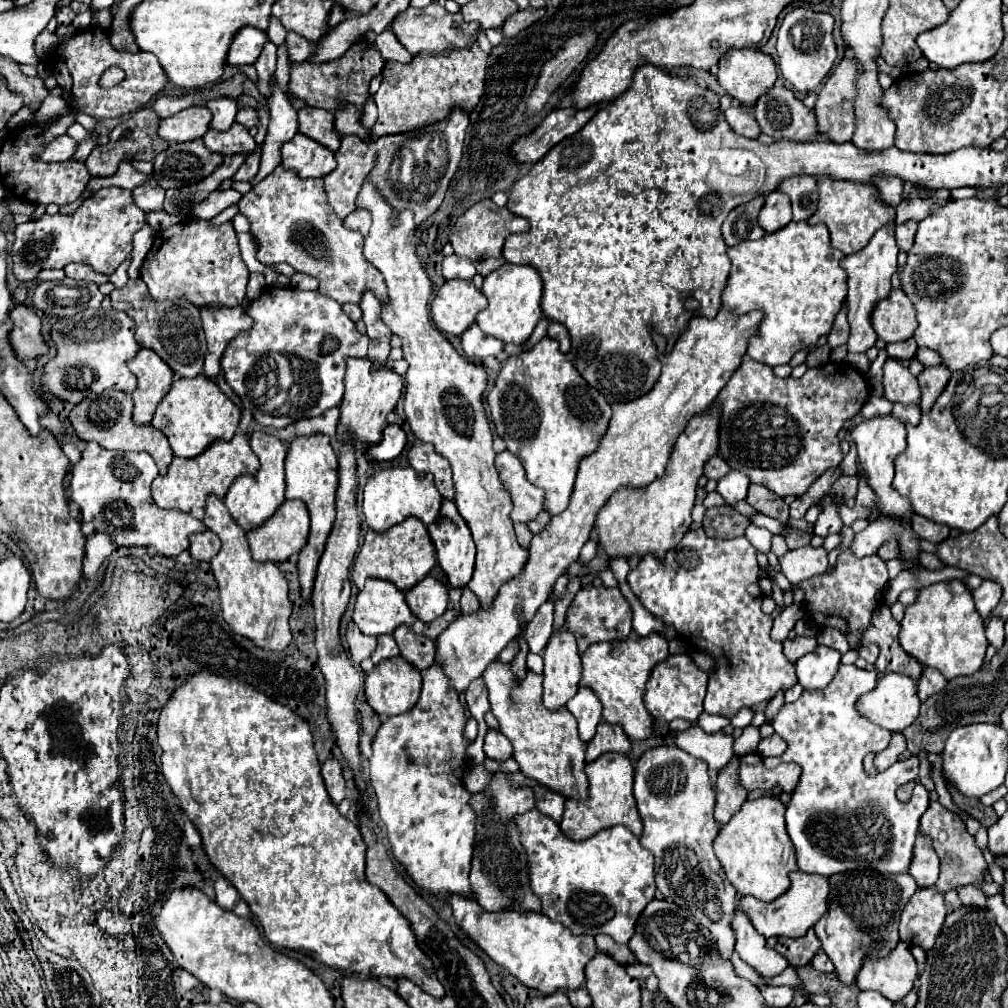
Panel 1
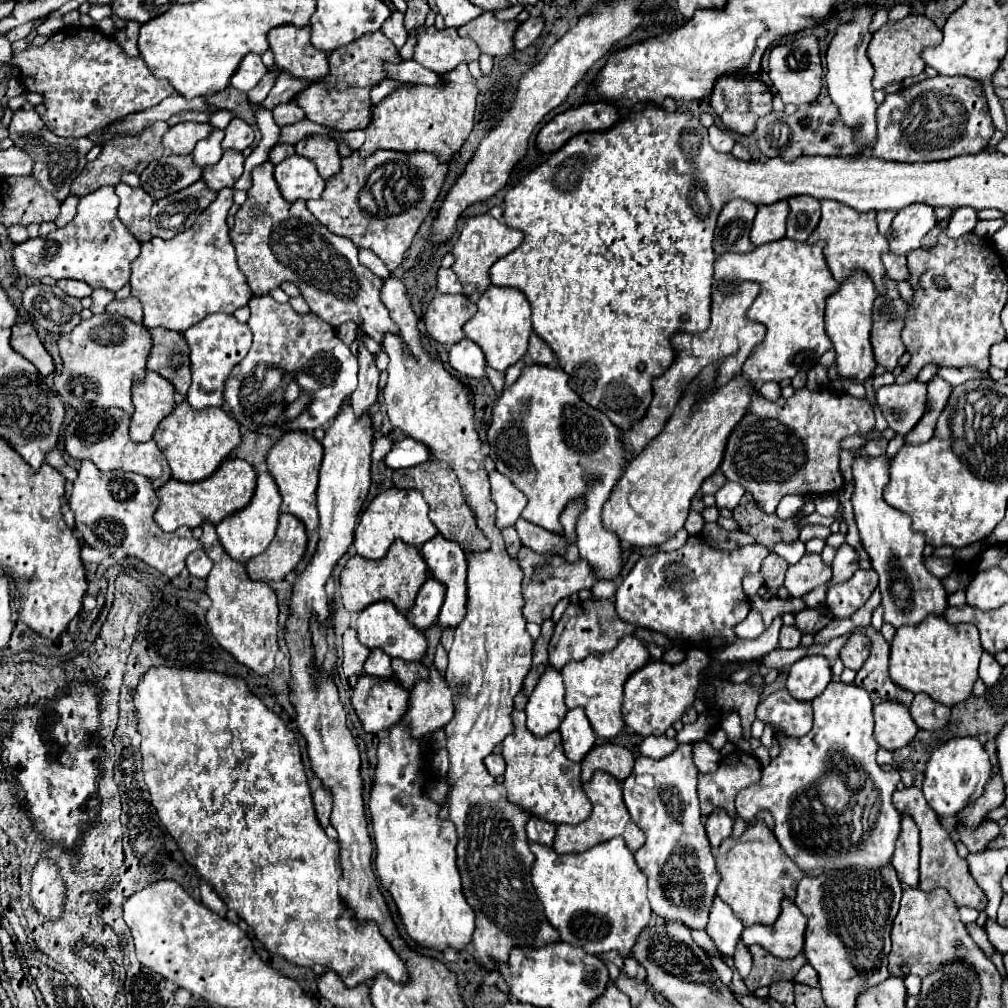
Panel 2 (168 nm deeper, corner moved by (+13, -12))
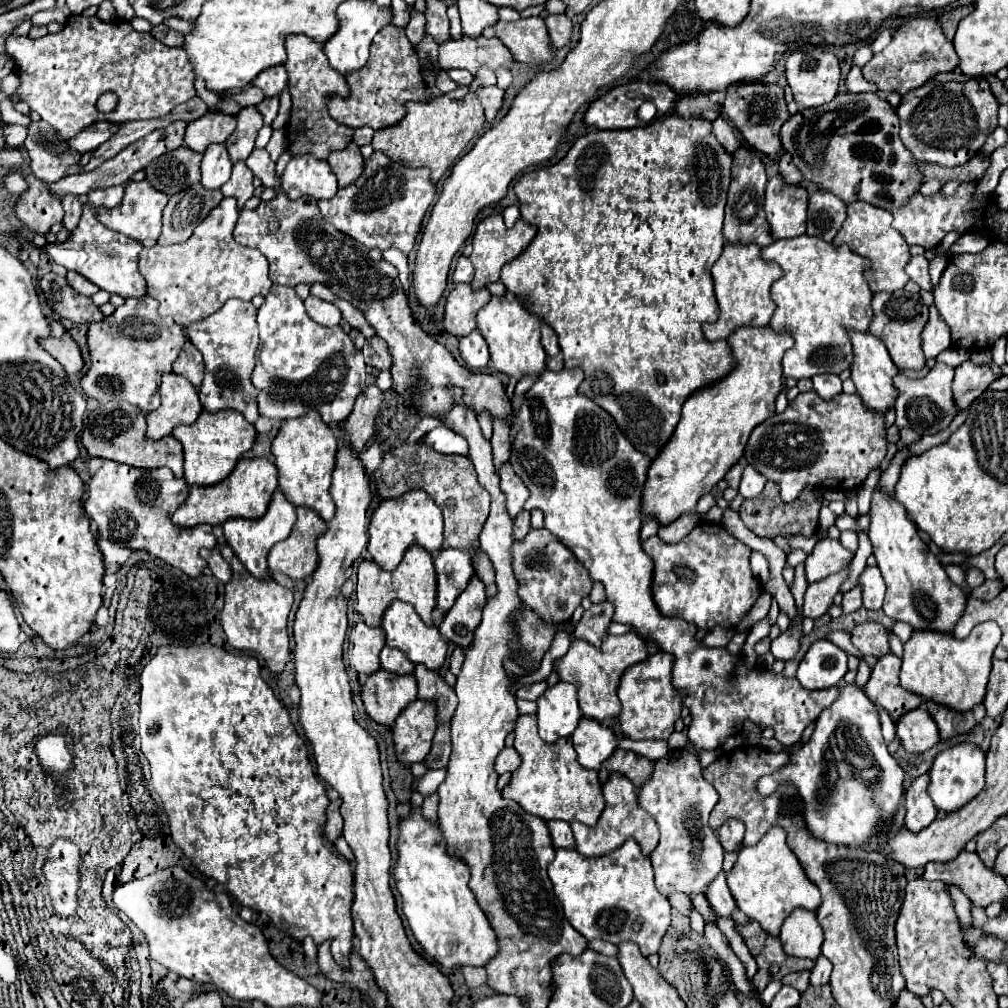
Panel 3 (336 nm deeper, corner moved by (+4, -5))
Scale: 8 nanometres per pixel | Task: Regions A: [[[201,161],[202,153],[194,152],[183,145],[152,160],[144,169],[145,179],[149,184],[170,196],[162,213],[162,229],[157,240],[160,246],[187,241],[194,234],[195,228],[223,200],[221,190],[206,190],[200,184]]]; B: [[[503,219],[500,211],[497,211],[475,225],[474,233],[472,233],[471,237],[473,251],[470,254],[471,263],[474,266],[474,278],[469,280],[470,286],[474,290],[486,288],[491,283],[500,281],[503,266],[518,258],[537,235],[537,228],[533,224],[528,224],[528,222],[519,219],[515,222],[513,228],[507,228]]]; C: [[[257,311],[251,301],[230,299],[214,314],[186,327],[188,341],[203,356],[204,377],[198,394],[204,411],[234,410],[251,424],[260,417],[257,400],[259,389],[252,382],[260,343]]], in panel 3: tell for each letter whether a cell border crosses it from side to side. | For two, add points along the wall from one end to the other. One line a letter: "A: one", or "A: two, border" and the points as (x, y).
A: two, border (199, 183), (194, 183), (184, 189), (180, 189), (170, 197)
B: one
C: one

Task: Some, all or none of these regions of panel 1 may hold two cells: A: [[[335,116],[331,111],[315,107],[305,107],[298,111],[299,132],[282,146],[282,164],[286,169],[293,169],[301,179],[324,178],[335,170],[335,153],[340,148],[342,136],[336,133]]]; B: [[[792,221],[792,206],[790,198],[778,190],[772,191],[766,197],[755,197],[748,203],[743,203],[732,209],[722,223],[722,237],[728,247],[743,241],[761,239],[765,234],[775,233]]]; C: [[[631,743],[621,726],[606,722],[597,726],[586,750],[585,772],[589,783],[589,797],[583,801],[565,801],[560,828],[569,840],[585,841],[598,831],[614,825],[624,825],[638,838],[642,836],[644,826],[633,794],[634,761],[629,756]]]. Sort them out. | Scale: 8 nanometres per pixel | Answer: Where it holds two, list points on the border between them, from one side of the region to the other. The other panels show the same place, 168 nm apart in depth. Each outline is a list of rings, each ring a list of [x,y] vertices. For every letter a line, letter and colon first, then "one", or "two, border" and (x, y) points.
A: two, border (299, 132), (310, 136), (326, 146), (334, 154)
B: two, border (765, 197), (757, 216), (758, 224), (765, 233)
C: two, border (628, 755), (609, 751), (603, 753), (595, 760), (586, 763)

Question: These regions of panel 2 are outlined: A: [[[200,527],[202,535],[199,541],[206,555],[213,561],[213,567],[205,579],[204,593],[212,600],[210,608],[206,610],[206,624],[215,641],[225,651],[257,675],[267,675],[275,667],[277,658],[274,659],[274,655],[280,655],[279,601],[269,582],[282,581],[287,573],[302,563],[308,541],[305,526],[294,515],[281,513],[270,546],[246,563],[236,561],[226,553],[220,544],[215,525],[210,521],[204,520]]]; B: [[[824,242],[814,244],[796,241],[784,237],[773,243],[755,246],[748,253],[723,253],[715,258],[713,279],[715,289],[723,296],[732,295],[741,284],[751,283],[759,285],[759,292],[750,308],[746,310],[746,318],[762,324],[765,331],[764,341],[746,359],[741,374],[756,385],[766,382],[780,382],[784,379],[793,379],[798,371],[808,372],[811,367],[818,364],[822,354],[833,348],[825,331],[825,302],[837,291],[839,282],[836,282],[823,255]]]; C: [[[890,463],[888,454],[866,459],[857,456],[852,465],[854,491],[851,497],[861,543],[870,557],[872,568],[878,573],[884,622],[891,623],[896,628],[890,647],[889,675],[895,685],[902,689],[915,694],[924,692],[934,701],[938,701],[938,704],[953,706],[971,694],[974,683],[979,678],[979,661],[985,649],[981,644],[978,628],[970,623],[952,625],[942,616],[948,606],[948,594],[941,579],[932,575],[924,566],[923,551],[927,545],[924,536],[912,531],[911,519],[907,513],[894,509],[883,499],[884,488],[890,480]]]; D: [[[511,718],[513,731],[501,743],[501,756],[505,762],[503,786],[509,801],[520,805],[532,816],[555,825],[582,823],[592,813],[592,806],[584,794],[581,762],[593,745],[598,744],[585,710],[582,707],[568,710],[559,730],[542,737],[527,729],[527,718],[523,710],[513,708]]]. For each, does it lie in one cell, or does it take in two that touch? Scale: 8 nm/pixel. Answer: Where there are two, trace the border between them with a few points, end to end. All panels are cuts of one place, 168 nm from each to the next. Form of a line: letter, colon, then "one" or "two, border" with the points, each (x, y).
A: two, border (245, 563), (245, 573), (249, 578), (268, 582)
B: one
C: two, border (941, 615), (930, 613), (915, 624), (902, 625), (896, 628)
D: two, border (559, 730), (560, 745), (563, 752), (571, 760), (580, 763)

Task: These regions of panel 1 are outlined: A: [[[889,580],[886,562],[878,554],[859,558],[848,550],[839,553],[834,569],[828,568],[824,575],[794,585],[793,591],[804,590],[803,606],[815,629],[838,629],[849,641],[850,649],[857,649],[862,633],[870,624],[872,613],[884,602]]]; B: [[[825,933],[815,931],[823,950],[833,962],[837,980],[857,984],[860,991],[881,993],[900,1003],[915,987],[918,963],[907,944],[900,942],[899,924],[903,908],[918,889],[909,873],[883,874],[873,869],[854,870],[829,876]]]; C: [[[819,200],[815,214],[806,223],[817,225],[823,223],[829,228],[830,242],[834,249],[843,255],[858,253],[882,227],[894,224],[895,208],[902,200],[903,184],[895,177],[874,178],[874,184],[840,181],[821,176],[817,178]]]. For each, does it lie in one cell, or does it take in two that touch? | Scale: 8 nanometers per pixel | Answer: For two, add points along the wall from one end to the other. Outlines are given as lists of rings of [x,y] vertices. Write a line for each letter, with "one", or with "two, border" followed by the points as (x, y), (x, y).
A: one
B: two, border (900, 942), (889, 956), (876, 960), (868, 957), (856, 974), (856, 983)
C: two, border (873, 184), (878, 195), (894, 208)

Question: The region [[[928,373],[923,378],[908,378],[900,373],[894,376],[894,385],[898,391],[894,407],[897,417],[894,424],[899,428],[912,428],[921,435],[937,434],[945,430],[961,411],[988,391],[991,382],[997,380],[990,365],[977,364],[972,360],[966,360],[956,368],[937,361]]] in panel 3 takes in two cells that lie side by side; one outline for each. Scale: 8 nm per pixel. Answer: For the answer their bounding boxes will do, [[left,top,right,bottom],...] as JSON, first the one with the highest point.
[[952,360,997,411],[894,361,962,434]]

